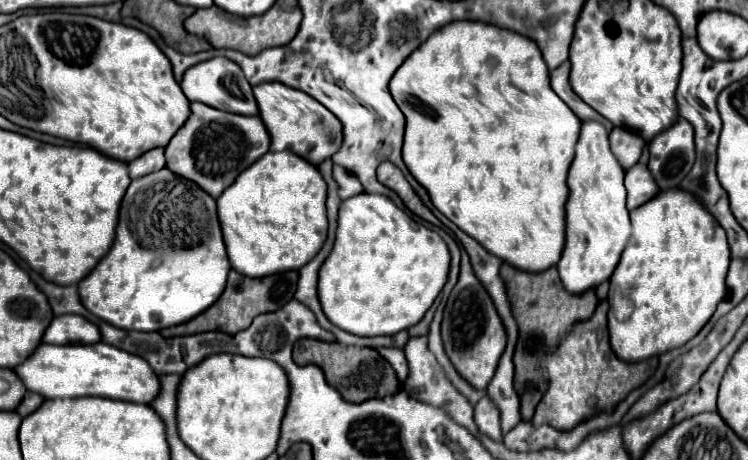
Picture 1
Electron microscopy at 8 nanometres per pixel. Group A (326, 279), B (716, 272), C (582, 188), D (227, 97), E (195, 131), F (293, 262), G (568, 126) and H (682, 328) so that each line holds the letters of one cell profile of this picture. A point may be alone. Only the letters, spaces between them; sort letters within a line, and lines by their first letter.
A
B H
C
D
E
F
G

